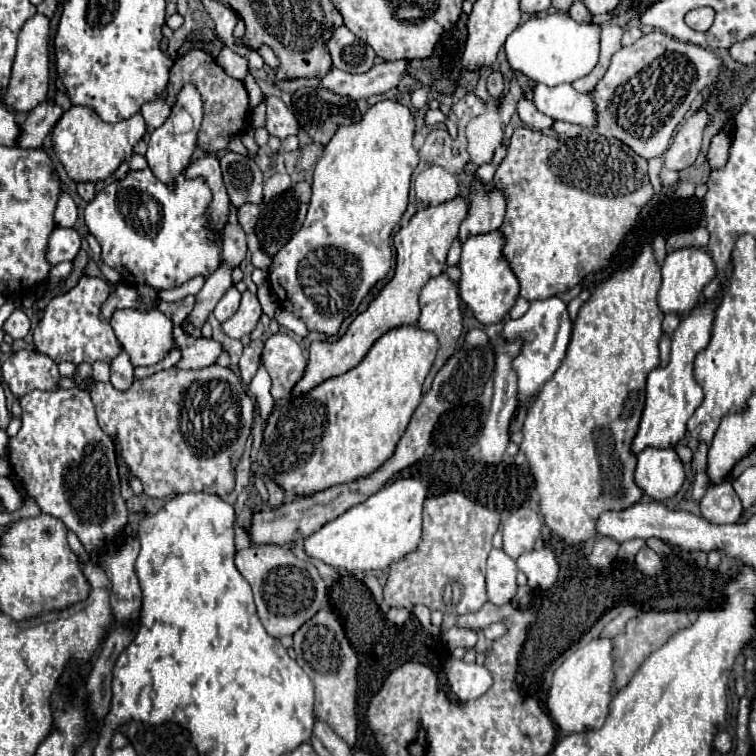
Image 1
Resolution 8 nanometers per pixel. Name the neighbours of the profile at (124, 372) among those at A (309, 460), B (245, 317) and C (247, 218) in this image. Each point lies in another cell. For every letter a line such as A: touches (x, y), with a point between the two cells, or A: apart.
A: apart
B: apart
C: apart

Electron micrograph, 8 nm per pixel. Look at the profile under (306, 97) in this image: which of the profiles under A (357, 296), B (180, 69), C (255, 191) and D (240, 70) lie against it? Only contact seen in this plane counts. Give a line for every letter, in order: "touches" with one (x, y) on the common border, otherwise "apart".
A: touches (339, 126)
B: apart
C: apart
D: apart

